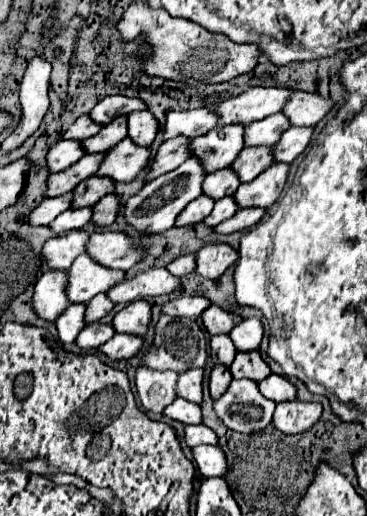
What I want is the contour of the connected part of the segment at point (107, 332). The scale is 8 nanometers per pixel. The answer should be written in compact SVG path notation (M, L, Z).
M93 322L93 324L85 326L85 328L79 332L75 344L77 344L79 348L83 348L83 350L85 350L85 348L99 348L99 344L105 344L113 334L115 334L115 332L113 332L113 326L111 326L111 324Z

